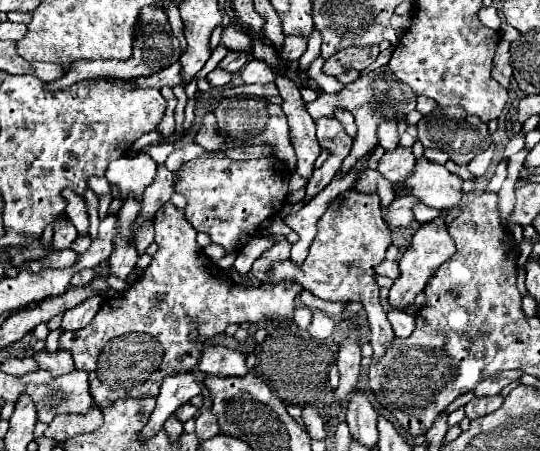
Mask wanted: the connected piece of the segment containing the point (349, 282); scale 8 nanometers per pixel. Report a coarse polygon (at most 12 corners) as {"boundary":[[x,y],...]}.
{"boundary":[[346,191],[302,267],[272,265],[326,301],[360,301],[374,357],[396,337],[376,265],[390,247],[378,195]]}

